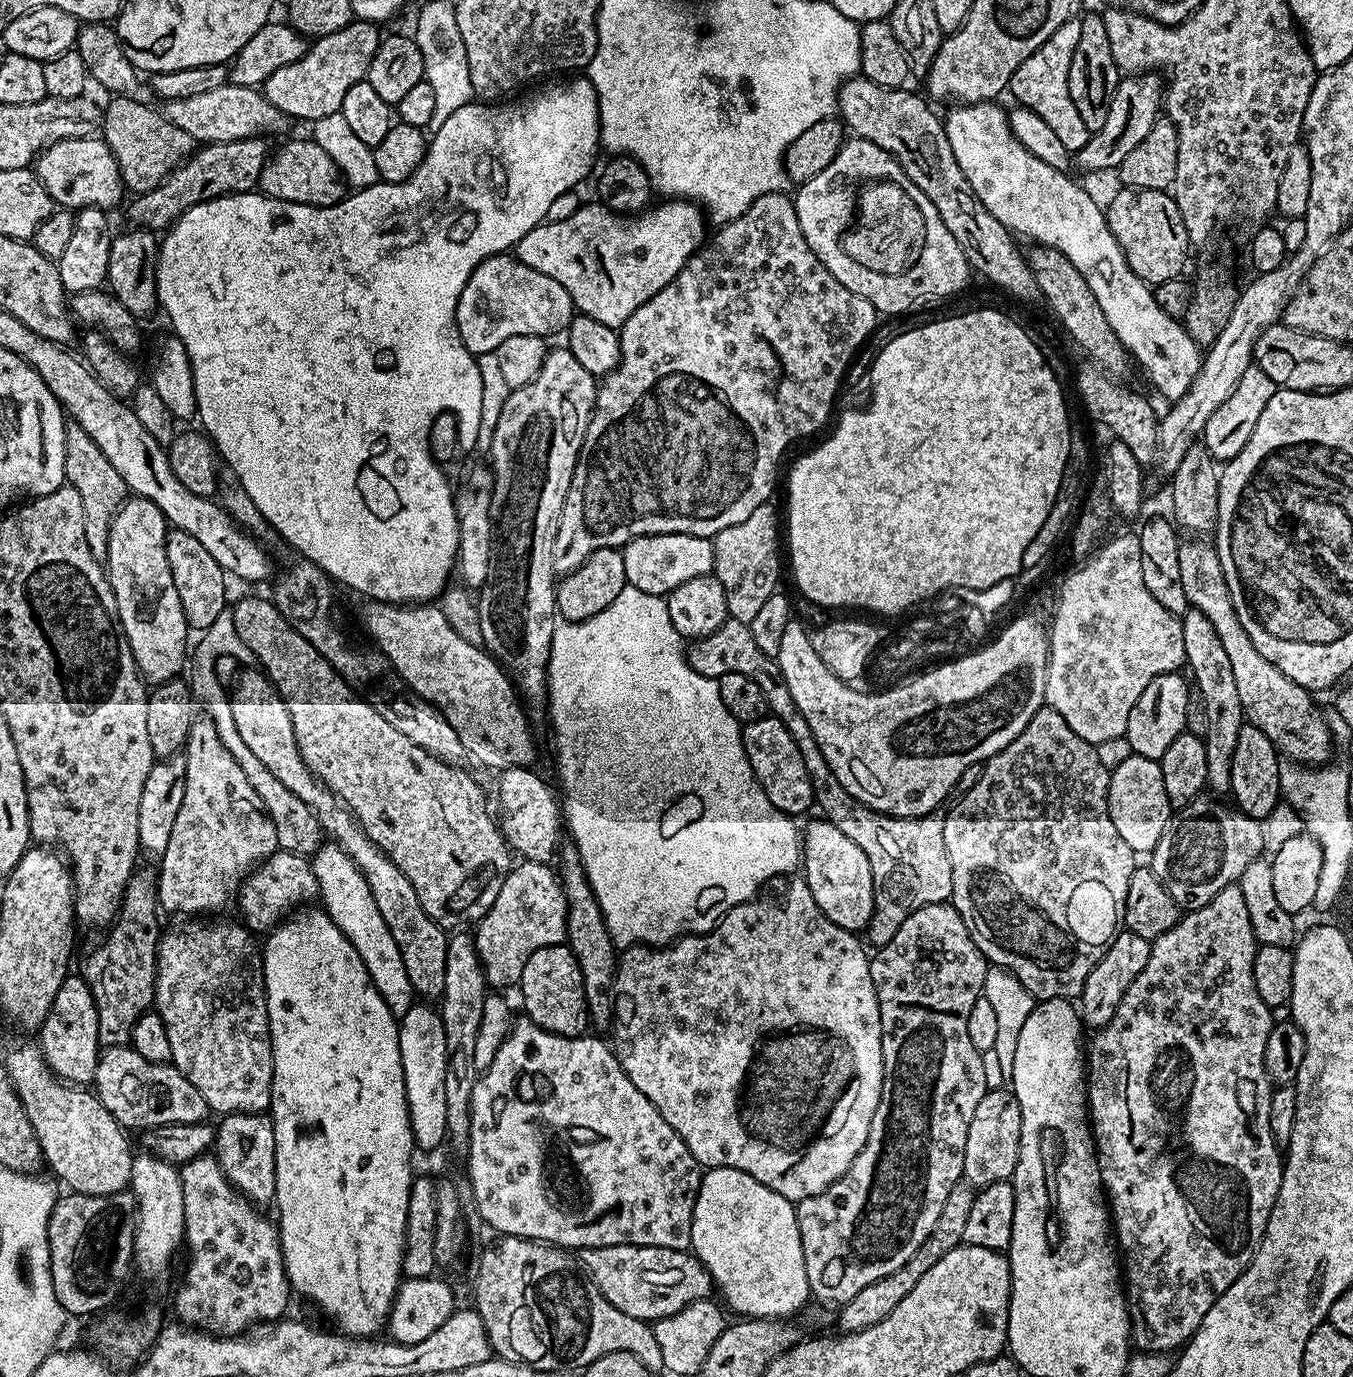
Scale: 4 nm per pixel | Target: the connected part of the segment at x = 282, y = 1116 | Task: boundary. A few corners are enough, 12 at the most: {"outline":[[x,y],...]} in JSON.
{"outline":[[300,910],[262,944],[293,1293],[383,1333],[404,1271],[400,1026]]}

